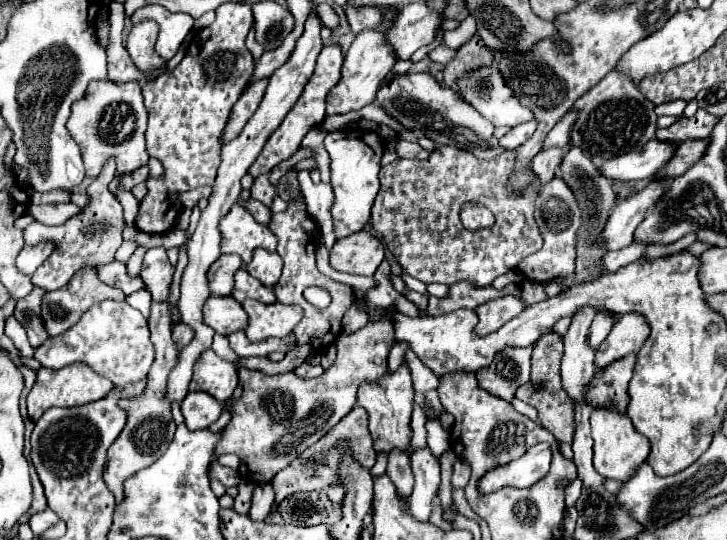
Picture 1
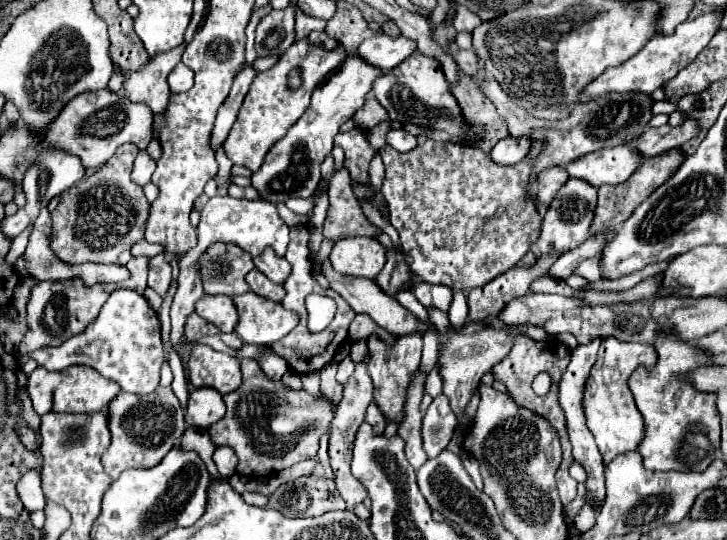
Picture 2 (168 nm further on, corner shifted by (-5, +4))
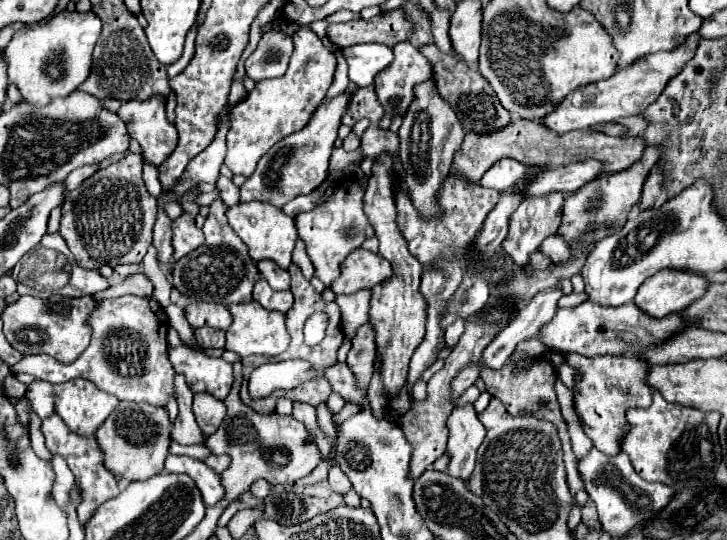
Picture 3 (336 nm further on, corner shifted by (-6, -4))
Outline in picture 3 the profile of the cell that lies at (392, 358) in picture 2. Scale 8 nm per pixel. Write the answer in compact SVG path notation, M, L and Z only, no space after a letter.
M380 154L380 158L374 158L372 176L368 178L364 194L364 212L370 218L376 236L380 240L380 256L384 256L394 268L392 278L372 288L372 300L370 300L370 322L376 328L376 346L378 352L382 354L382 382L388 398L394 398L406 382L408 362L426 334L426 316L428 316L428 304L424 296L420 296L422 266L410 254L406 246L408 242L404 240L396 224L398 210L392 194L392 186L396 186L396 174L392 174L392 162L396 162L392 154Z

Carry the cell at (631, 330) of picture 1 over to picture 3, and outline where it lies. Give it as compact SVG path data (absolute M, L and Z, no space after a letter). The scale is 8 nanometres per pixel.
M570 354L566 360L572 368L576 368L574 382L574 408L580 418L580 424L586 436L594 442L598 450L604 454L620 452L620 436L628 428L626 410L628 408L648 408L652 404L652 390L646 386L644 378L648 372L648 364L640 358L612 358L612 356L596 356L588 358L582 354Z

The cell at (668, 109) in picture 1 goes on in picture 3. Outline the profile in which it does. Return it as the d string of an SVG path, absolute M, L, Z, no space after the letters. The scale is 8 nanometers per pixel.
M630 116L630 118L620 118L614 124L620 124L624 128L628 128L628 134L624 134L626 138L634 138L638 132L642 132L646 128L646 120L642 120L642 116Z

